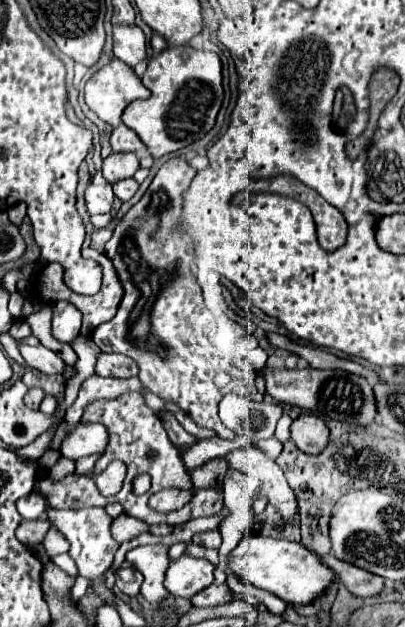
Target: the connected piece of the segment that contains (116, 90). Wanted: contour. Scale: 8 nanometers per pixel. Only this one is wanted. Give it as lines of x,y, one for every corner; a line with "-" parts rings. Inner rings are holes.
112,58
104,68
90,76
84,86
84,96
90,110
116,128
124,108
138,98
148,98
150,92
144,88
140,78
134,76
130,66

